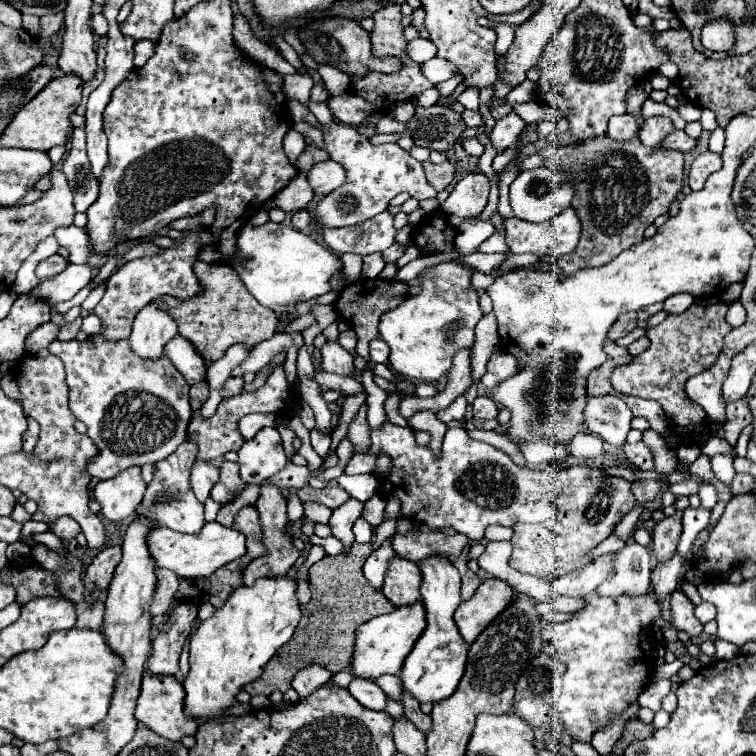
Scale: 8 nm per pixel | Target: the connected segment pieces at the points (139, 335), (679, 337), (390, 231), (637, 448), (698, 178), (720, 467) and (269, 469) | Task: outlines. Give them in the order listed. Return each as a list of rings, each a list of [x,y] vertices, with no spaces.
[[[154,304],[144,306],[136,320],[130,334],[130,346],[138,356],[144,358],[160,358],[164,352],[164,346],[178,336],[176,320],[168,316],[168,312],[156,308]]]
[[[692,304],[682,314],[668,314],[668,318],[648,328],[646,336],[650,338],[650,348],[636,356],[632,364],[616,368],[612,376],[612,386],[622,396],[636,396],[636,398],[652,398],[656,400],[666,414],[670,440],[674,440],[678,446],[682,444],[694,444],[700,446],[702,438],[712,434],[712,420],[708,414],[694,404],[686,392],[684,384],[688,378],[708,370],[720,350],[722,350],[722,338],[732,330],[732,326],[724,320],[728,306],[726,304],[712,304],[712,306],[698,306]]]
[[[382,212],[372,220],[366,220],[348,228],[322,228],[324,242],[336,254],[352,252],[360,256],[368,256],[374,252],[384,252],[394,244],[396,230],[392,226],[392,214]]]
[[[642,442],[640,444],[624,444],[624,454],[640,470],[652,470],[654,468],[652,450]]]
[[[706,152],[698,158],[694,158],[694,162],[690,166],[690,174],[688,174],[688,186],[692,190],[704,188],[704,182],[708,180],[708,176],[720,168],[722,168],[722,156],[720,154]]]
[[[714,456],[714,458],[710,458],[710,462],[712,462],[712,472],[714,472],[714,476],[722,482],[722,484],[732,484],[732,480],[734,480],[734,476],[736,476],[736,470],[734,470],[734,466],[732,466],[732,458],[730,456]]]
[[[262,428],[252,440],[244,442],[238,450],[240,476],[248,484],[262,484],[286,464],[286,452],[276,428]]]

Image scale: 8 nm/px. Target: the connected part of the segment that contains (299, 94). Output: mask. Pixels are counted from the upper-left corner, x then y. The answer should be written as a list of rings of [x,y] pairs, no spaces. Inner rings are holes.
[[[298,72],[298,74],[294,74],[294,76],[282,76],[284,80],[282,80],[282,90],[284,90],[284,94],[288,100],[290,100],[290,96],[294,96],[296,100],[300,100],[304,106],[308,107],[308,102],[310,98],[310,90],[312,90],[312,86],[314,86],[314,80],[312,80],[312,76],[310,74],[302,74],[302,72]]]

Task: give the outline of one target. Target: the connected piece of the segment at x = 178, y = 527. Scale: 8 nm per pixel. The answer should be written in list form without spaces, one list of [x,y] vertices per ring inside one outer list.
[[[192,442],[180,444],[180,448],[168,456],[168,460],[160,460],[154,464],[154,478],[146,488],[146,498],[140,502],[138,510],[150,518],[154,518],[160,526],[168,526],[176,532],[196,534],[204,526],[204,506],[196,500],[188,476],[196,460],[196,446]]]

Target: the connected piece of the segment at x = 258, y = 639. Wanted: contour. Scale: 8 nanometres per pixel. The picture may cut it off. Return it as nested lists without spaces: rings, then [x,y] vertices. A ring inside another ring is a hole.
[[[290,576],[262,578],[250,588],[236,588],[212,618],[198,624],[190,640],[190,672],[184,680],[186,716],[198,722],[228,716],[242,688],[258,680],[276,650],[292,638],[300,620],[294,592],[296,580]]]

